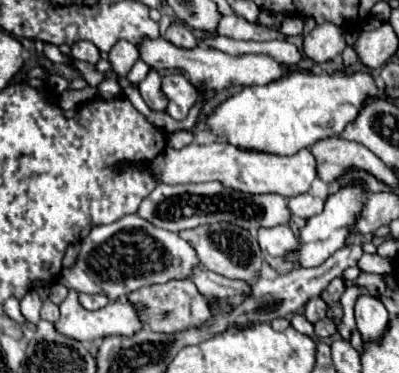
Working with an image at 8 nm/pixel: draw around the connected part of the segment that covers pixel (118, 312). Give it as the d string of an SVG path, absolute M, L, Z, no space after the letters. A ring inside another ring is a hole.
M70 290L66 300L60 304L60 319L54 324L54 328L62 336L74 338L84 344L90 344L90 342L94 342L98 338L106 338L106 336L134 336L142 326L144 326L144 322L140 320L140 310L128 298L118 298L97 311L87 311L78 302L78 292L74 292L74 290Z

